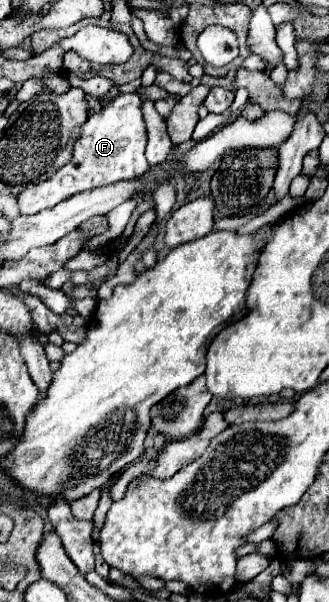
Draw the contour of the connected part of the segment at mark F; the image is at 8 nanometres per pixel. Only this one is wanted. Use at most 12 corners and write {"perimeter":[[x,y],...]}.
{"perimeter":[[138,94],[88,116],[72,160],[18,194],[36,214],[148,172]]}

